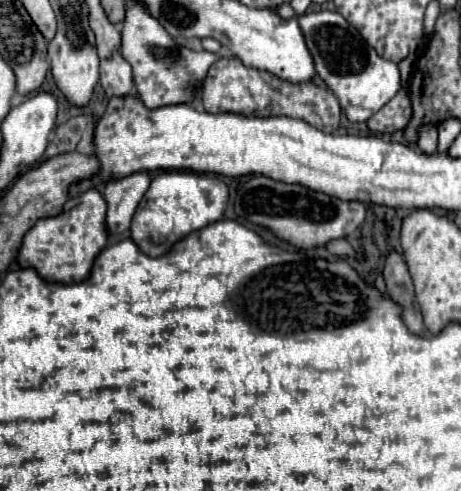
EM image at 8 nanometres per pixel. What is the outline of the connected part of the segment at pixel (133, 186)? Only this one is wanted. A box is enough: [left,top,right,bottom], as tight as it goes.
[103,172,151,236]

